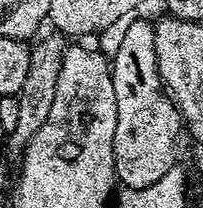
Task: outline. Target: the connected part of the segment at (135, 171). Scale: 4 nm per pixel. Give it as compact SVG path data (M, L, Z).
M132 17L123 27L115 58L110 59L113 92L117 100L117 132L113 136L115 177L120 187L129 190L149 188L171 170L175 137L181 130L179 107L169 97L159 76L155 59L155 30L152 23Z

